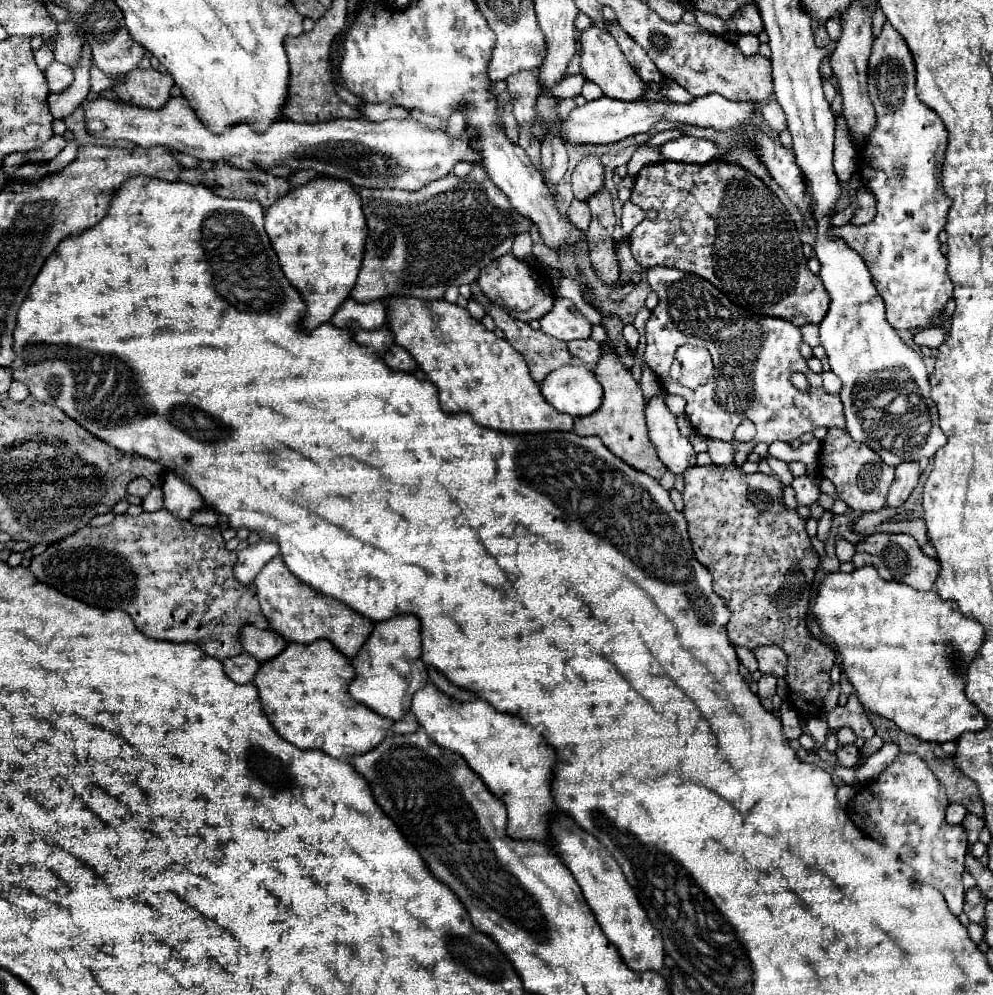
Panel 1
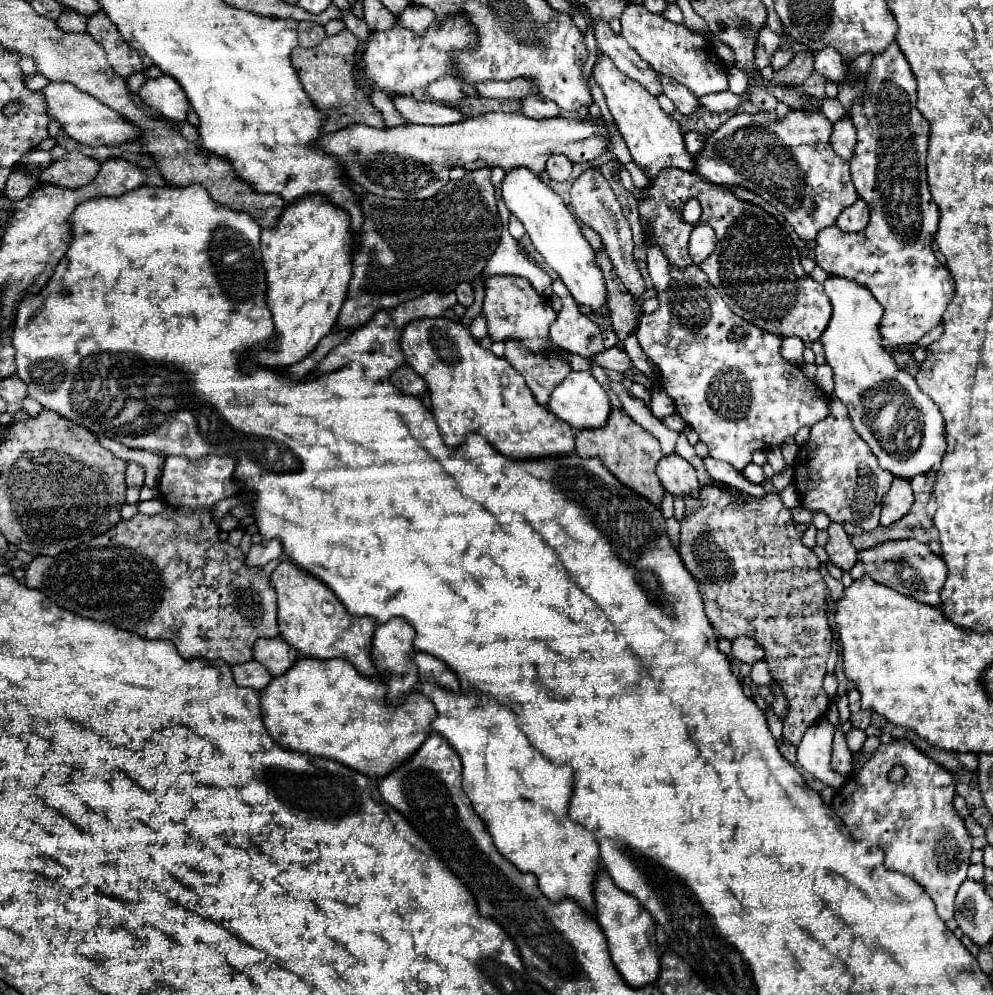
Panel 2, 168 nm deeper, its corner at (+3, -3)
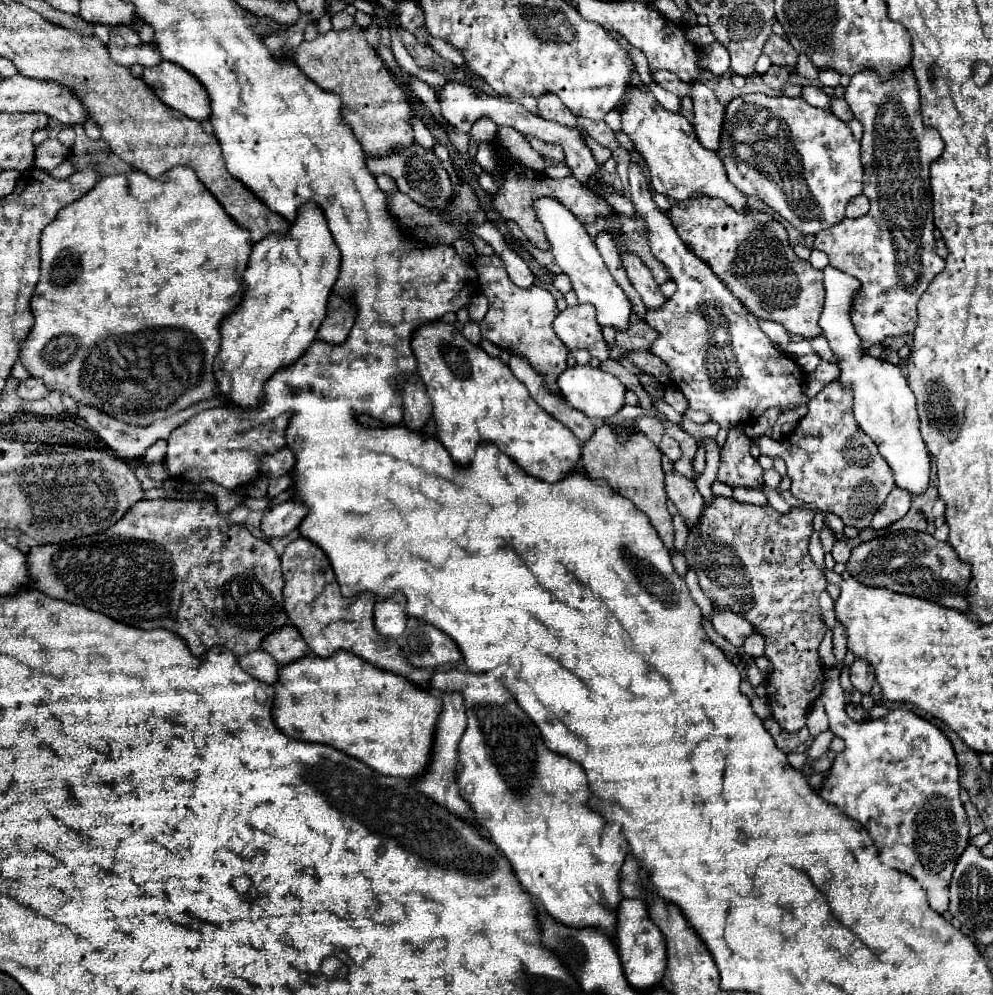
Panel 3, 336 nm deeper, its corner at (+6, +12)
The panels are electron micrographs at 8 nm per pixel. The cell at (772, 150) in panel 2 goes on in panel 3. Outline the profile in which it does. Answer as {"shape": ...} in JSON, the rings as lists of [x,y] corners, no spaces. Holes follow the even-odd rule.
{"shape":[[[745,95],[733,99],[725,111],[719,157],[725,165],[729,181],[741,193],[761,199],[803,235],[817,235],[819,231],[837,225],[837,221],[845,217],[847,203],[863,193],[859,143],[853,139],[851,129],[831,111],[817,109],[803,97]]]}

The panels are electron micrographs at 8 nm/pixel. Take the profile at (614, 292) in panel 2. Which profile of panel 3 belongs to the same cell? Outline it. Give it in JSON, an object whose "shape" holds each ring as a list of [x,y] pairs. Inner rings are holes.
{"shape":[[[631,315],[631,323],[627,331],[617,331],[615,347],[609,353],[609,359],[621,361],[627,351],[649,351],[653,341],[657,339],[657,331],[651,329],[645,321],[639,321],[637,315]]]}

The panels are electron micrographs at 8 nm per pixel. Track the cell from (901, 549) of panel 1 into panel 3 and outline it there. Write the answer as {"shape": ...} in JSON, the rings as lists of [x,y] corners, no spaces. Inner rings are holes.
{"shape":[[[895,531],[857,545],[847,563],[847,571],[867,587],[885,587],[895,593],[921,597],[943,607],[967,613],[967,585],[971,581],[969,563],[961,561],[949,543],[937,541],[933,535],[915,531]]]}

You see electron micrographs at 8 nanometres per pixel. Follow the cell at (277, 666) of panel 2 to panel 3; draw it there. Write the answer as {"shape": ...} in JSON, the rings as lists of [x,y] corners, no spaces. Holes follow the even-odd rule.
{"shape":[[[285,625],[275,633],[271,633],[269,637],[265,637],[265,641],[261,643],[261,649],[271,653],[271,657],[281,667],[309,655],[309,647],[295,625]]]}

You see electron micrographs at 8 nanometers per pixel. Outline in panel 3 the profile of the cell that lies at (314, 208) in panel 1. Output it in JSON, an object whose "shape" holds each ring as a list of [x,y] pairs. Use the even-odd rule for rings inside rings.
{"shape":[[[305,203],[299,209],[299,215],[291,225],[289,235],[283,237],[271,233],[263,241],[253,245],[249,265],[243,273],[245,299],[241,301],[241,305],[237,305],[237,309],[233,309],[233,313],[229,313],[229,317],[221,321],[219,327],[221,333],[221,351],[217,355],[219,365],[217,367],[213,365],[219,395],[223,395],[229,403],[247,409],[263,401],[265,381],[269,381],[269,377],[277,369],[293,365],[293,361],[297,361],[305,353],[305,349],[309,349],[309,345],[315,341],[317,329],[327,315],[327,299],[339,277],[339,265],[341,265],[339,249],[331,237],[323,211],[315,203]]]}

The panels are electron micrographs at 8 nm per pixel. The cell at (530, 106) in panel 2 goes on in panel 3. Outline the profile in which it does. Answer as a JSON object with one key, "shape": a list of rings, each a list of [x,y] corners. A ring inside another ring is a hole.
{"shape":[[[547,93],[543,97],[537,99],[539,101],[539,115],[549,119],[549,121],[557,121],[557,123],[565,123],[571,129],[577,129],[577,117],[573,113],[569,113],[569,109],[565,109],[565,105],[559,101],[559,97]]]}

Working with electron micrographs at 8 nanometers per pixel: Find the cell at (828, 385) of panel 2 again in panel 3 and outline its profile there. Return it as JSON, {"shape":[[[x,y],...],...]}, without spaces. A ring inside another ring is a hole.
{"shape":[[[799,341],[799,343],[789,343],[787,349],[785,349],[787,355],[793,355],[793,357],[801,357],[801,355],[807,355],[807,353],[813,353],[813,347],[809,345],[809,341]]]}

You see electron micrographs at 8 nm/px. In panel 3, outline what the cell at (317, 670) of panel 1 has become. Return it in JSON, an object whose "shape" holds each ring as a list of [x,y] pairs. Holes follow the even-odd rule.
{"shape":[[[339,651],[327,659],[321,659],[311,653],[291,665],[281,667],[279,681],[275,683],[273,719],[275,725],[291,739],[331,745],[347,753],[349,757],[363,761],[381,775],[403,777],[413,781],[427,771],[427,765],[431,761],[435,723],[441,709],[441,697],[437,697],[435,693],[415,687],[401,675],[369,665],[353,653]]]}

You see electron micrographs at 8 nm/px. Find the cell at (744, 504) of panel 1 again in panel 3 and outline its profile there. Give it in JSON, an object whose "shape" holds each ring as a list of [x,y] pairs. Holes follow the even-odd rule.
{"shape":[[[715,497],[713,503],[705,507],[699,525],[689,531],[685,547],[687,565],[695,569],[699,585],[711,603],[717,609],[743,613],[743,617],[755,625],[759,633],[763,633],[767,645],[765,657],[773,665],[773,671],[765,681],[767,701],[771,705],[773,719],[789,733],[795,733],[805,725],[807,711],[821,695],[825,681],[819,661],[819,643],[825,635],[825,623],[819,611],[819,593],[825,589],[827,581],[807,551],[809,537],[813,533],[813,515],[815,513],[807,507],[781,515],[773,507],[755,507],[749,503]]]}

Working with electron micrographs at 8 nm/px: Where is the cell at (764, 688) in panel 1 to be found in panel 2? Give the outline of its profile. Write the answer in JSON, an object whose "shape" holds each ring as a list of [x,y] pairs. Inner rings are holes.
{"shape":[[[758,662],[752,666],[752,674],[750,674],[752,682],[756,686],[770,686],[774,680],[772,680],[772,674],[768,670],[768,664],[766,662]]]}

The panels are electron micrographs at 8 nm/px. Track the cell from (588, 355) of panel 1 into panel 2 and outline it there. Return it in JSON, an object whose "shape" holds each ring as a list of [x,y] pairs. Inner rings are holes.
{"shape":[[[616,346],[606,348],[604,352],[596,354],[596,356],[594,356],[594,362],[596,362],[598,366],[606,368],[606,370],[616,370],[616,372],[626,372],[626,370],[632,366],[628,354],[626,354],[624,350],[618,350]]]}

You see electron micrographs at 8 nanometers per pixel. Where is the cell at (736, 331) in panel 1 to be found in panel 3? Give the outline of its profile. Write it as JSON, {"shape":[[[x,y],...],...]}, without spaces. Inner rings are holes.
{"shape":[[[631,163],[629,169],[629,187],[631,187],[631,201],[637,209],[637,215],[647,221],[649,227],[649,245],[653,255],[665,263],[669,269],[673,281],[677,283],[677,291],[661,309],[647,311],[647,323],[659,333],[657,341],[651,347],[651,353],[661,357],[669,367],[673,375],[673,385],[681,389],[681,393],[687,397],[691,409],[701,409],[711,415],[713,421],[717,421],[721,427],[729,427],[735,423],[751,425],[757,421],[757,417],[763,415],[769,407],[779,407],[781,411],[797,409],[803,403],[809,403],[809,397],[803,395],[803,373],[795,359],[787,357],[781,349],[777,349],[769,337],[759,329],[755,315],[751,315],[743,303],[713,275],[709,265],[695,257],[685,243],[679,239],[675,227],[671,221],[657,209],[651,191],[649,181],[643,173],[643,169],[637,163]]]}

